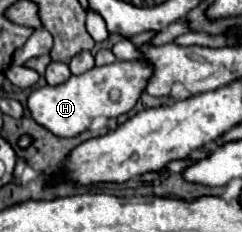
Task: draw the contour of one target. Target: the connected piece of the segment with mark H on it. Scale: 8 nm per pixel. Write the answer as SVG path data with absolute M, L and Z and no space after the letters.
M130 60L130 62L114 62L108 66L94 66L92 70L70 76L64 84L58 86L44 86L30 94L28 110L32 118L46 126L56 136L76 136L88 130L90 122L98 116L116 118L120 114L130 112L140 94L144 92L144 84L148 84L148 76L152 76L152 68L144 64L144 60Z

